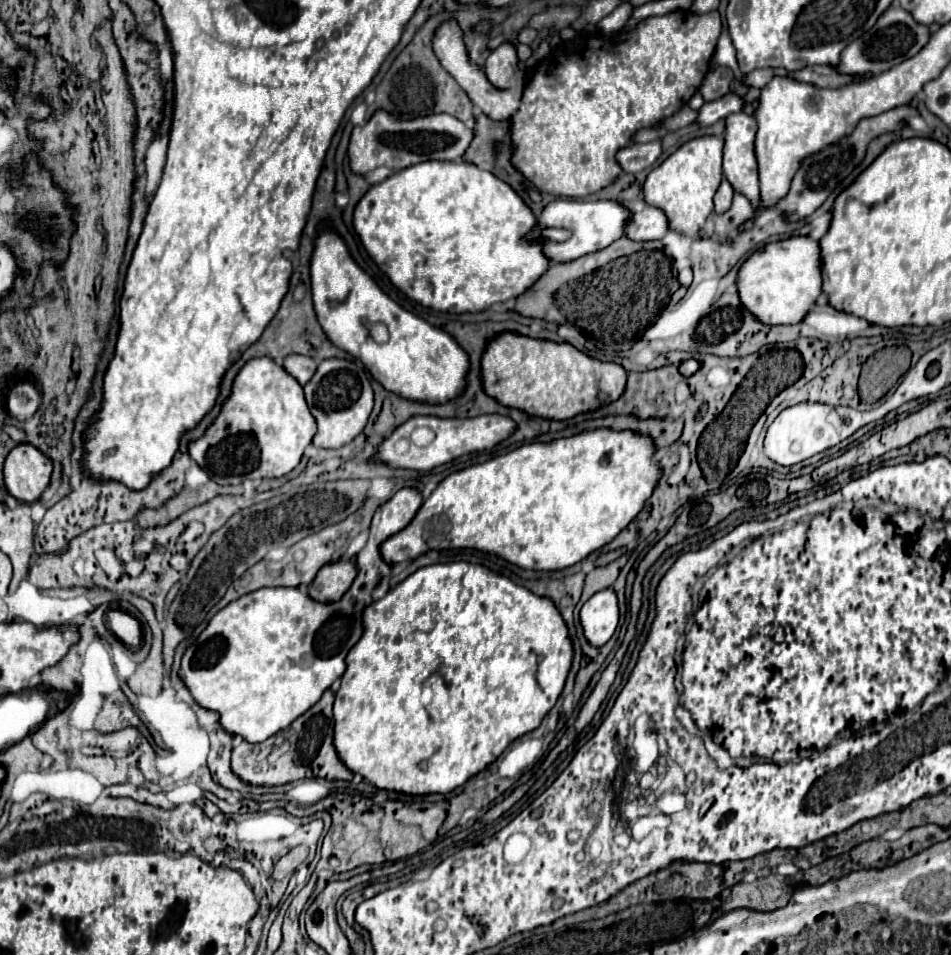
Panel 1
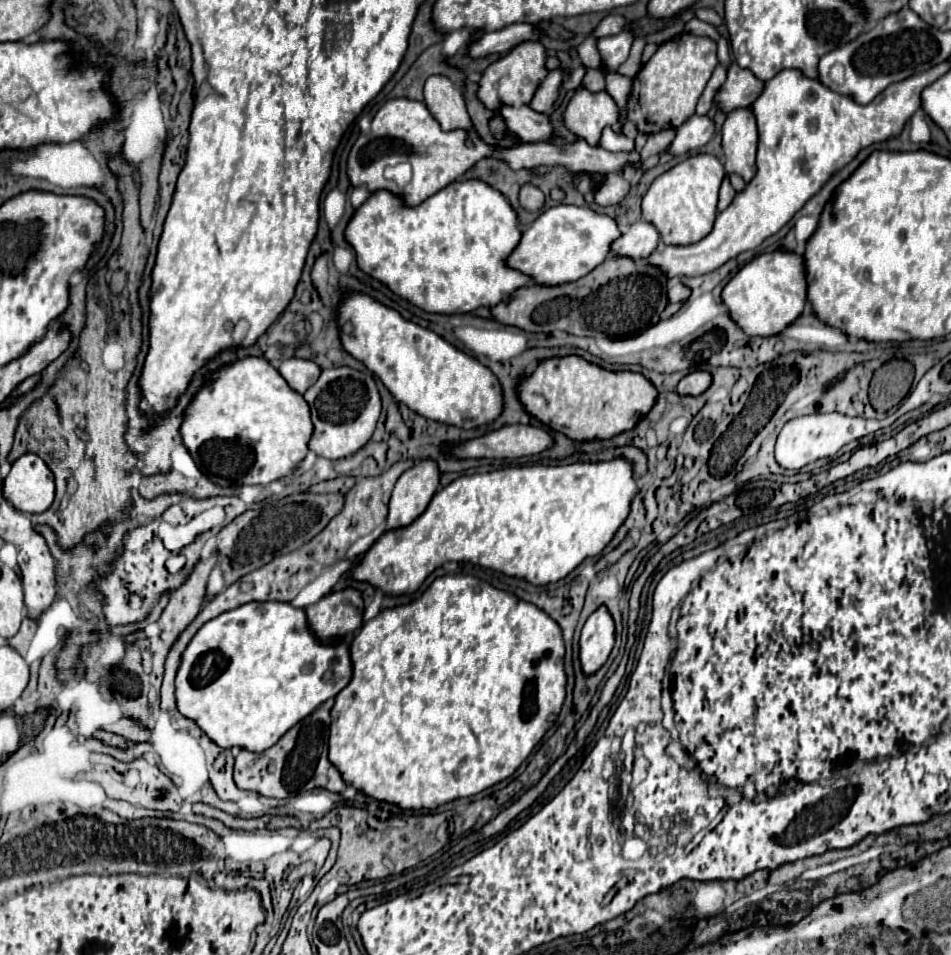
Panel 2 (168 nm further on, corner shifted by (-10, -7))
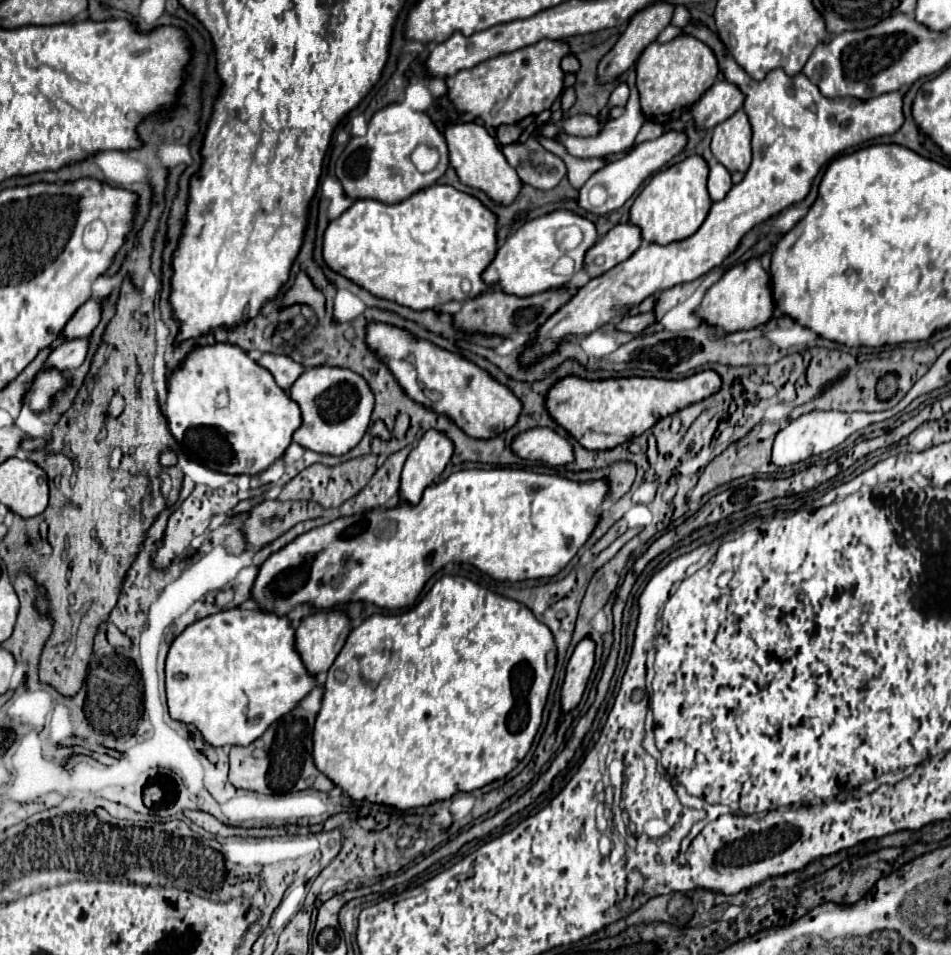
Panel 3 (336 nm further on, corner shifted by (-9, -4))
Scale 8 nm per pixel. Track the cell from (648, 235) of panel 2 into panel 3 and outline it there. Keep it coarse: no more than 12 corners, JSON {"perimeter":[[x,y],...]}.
{"perimeter":[[633,223],[615,225],[585,257],[591,277],[629,259],[643,243]]}

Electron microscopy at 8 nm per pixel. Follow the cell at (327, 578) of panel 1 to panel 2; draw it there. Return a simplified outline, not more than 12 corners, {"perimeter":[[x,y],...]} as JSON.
{"perimeter":[[346,588],[306,608],[308,626],[324,644],[362,626],[364,602]]}

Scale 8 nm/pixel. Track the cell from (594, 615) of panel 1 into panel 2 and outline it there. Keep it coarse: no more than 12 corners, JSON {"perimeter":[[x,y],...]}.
{"perimeter":[[602,606],[582,628],[580,666],[592,676],[614,646],[614,620]]}

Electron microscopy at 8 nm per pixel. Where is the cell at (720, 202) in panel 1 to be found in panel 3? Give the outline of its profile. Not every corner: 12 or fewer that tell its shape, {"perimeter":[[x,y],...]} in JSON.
{"perimeter":[[719,163],[709,173],[709,195],[721,201],[733,187],[731,173]]}

